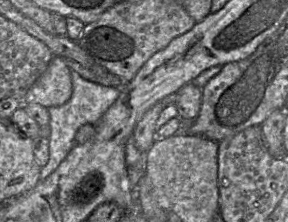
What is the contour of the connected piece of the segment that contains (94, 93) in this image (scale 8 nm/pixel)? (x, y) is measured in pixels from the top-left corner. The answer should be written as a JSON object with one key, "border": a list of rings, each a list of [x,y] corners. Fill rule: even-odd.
{"border":[[[71,70],[71,79],[73,91],[70,100],[64,105],[48,108],[50,115],[49,128],[51,130],[48,139],[49,160],[47,164],[41,168],[41,180],[45,180],[54,172],[75,146],[75,135],[78,129],[85,124],[97,124],[106,110],[117,100],[120,94],[120,89],[87,81],[73,70]]]}

